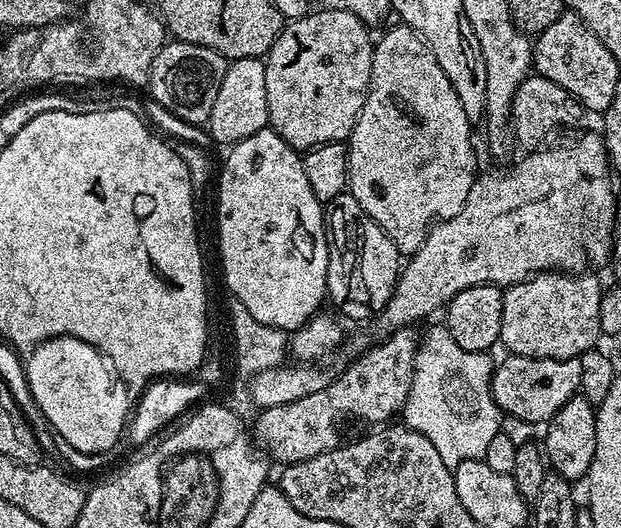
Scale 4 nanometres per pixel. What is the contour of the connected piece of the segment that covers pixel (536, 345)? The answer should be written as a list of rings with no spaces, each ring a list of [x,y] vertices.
[[[537,272],[520,284],[510,285],[503,293],[499,344],[507,347],[506,351],[510,355],[546,360],[574,360],[583,352],[596,347],[601,340],[601,296],[604,285],[591,275]]]

